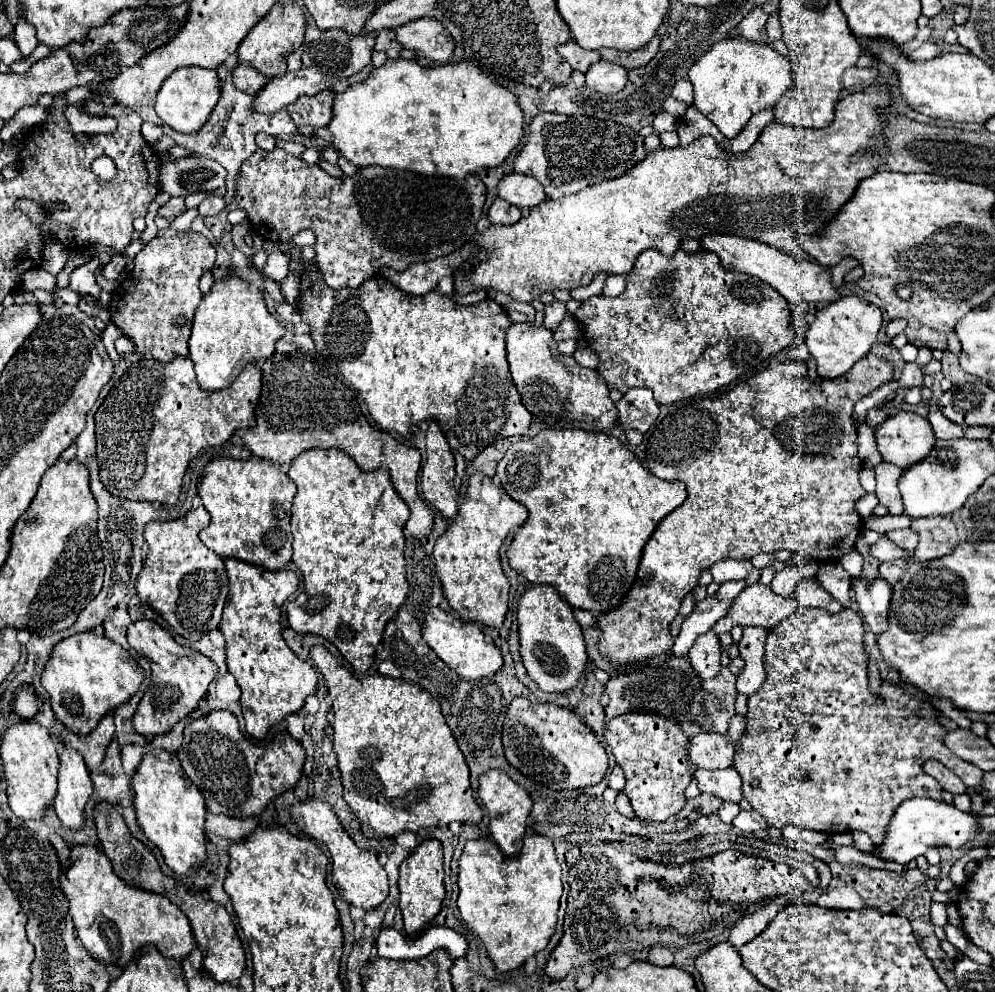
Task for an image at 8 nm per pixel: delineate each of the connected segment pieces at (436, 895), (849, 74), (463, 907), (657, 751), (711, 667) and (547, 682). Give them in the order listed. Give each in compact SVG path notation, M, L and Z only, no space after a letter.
M425 840L421 842L411 856L407 856L399 868L399 908L405 922L407 934L421 934L433 918L441 910L441 902L445 898L443 888L443 846L439 840Z
M853 66L843 74L843 86L845 88L859 88L861 84L871 84L875 78L877 78L877 68L875 66L871 66L871 68Z
M525 836L523 850L515 858L503 856L491 838L469 840L463 848L457 908L483 942L497 972L515 970L547 948L555 934L561 894L561 866L551 840L545 836Z
M649 710L625 712L605 724L603 738L625 772L627 784L623 792L629 796L631 808L639 818L665 822L687 804L685 788L691 782L691 764L687 760L689 736L675 720Z
M713 632L701 634L689 650L689 662L701 680L715 678L721 670L721 644Z
M531 586L519 600L517 622L523 666L539 690L563 694L575 688L579 678L585 674L587 650L581 626L573 618L571 606L559 598L551 586Z

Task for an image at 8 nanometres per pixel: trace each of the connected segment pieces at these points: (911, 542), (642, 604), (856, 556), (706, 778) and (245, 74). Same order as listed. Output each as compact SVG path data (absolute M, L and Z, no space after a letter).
M907 528L907 530L891 530L891 532L887 532L885 534L893 544L897 544L899 548L903 548L905 552L913 552L915 550L915 544L917 544L917 534L911 530L911 528Z
M867 354L863 360L859 360L859 364L855 364L849 372L845 372L839 378L833 380L823 380L821 384L809 384L809 374L807 374L807 364L805 362L775 362L771 366L767 366L763 370L763 374L749 378L747 382L741 382L739 386L735 386L733 390L729 390L723 398L687 398L681 402L675 402L671 406L671 412L661 418L655 428L651 430L651 436L647 440L647 468L651 470L651 474L655 474L657 478L663 480L671 480L671 482L683 482L687 486L687 500L683 502L683 506L679 506L677 510L673 510L669 516L663 518L663 522L657 526L657 530L653 532L653 536L649 538L649 542L643 548L643 558L639 562L639 570L637 570L637 580L633 582L631 590L625 594L623 602L597 616L597 626L599 626L599 644L597 650L599 654L605 658L605 662L611 668L617 666L629 666L635 662L643 662L647 658L653 656L661 656L667 654L673 646L673 636L669 634L669 624L675 620L683 598L699 584L699 572L703 568L709 568L713 562L717 560L725 560L725 558L737 558L737 560L751 560L757 554L775 554L777 550L793 550L805 558L813 558L813 560L839 560L839 556L843 556L843 552L851 550L855 546L855 540L861 532L861 516L855 510L855 502L865 496L865 488L859 484L859 470L861 470L861 460L857 456L857 430L853 426L851 420L851 412L853 412L853 404L871 394L875 388L879 388L885 382L893 380L893 366L879 360L873 354Z
M853 548L853 550L851 550L851 552L847 552L839 562L841 562L841 566L845 568L850 576L854 577L861 573L860 570L863 565L863 556L861 556L861 552L859 552L857 548Z
M697 768L693 776L703 792L715 794L731 802L739 802L743 798L743 780L735 768L725 768L725 770Z
M239 64L237 68L231 70L231 78L233 78L233 84L235 84L241 92L251 94L251 96L267 82L267 78L265 78L263 74L255 72L253 68L243 66L243 64Z

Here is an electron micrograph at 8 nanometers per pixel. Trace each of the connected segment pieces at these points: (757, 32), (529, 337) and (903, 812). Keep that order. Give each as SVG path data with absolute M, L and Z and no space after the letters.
M753 8L745 20L735 28L735 36L749 40L753 44L767 44L767 32L765 32L767 14L761 8Z
M531 322L511 324L505 342L513 382L521 394L523 406L535 418L543 418L549 428L567 426L571 420L585 422L597 430L609 430L617 424L615 404L609 398L603 376L599 376L597 370L581 368L573 356L561 354L551 330Z
M911 798L905 800L891 824L887 826L887 840L879 846L883 860L895 860L899 864L907 864L909 860L925 854L929 848L947 846L953 850L963 848L979 834L979 816L973 812L963 812L945 800L931 800L931 798Z

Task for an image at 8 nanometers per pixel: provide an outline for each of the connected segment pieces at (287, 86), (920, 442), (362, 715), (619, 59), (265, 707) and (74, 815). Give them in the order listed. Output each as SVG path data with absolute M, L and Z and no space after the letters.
M327 30L317 40L307 44L303 54L303 66L297 72L287 72L279 78L271 78L253 98L251 112L257 114L275 114L281 108L293 104L299 96L311 96L325 88L333 88L333 80L339 82L343 78L353 76L367 64L371 64L371 54L375 50L375 38L371 34L347 34L343 30Z
M897 412L875 428L875 440L885 462L905 468L931 452L935 434L927 418L915 412Z
M325 646L311 648L311 660L321 670L329 696L333 700L333 748L339 760L343 798L361 822L361 832L367 838L393 838L403 830L417 832L419 828L447 826L451 822L479 824L483 814L473 800L469 784L469 768L455 738L445 724L439 702L405 680L387 678L381 674L355 674L345 658L333 656Z
M657 34L649 44L645 44L643 48L631 50L631 52L623 52L623 50L611 50L611 48L601 48L601 58L609 60L609 62L617 62L621 66L625 66L627 70L631 68L639 68L639 66L647 66L653 58L655 52L659 52L659 44L661 44L661 34Z
M235 558L225 560L229 576L229 600L223 610L221 632L227 642L227 666L241 688L241 708L247 732L265 738L269 728L297 714L305 698L317 690L317 674L311 664L299 660L281 636L281 606L297 590L293 570L265 570Z
M63 746L59 758L59 790L53 808L65 828L81 830L85 826L85 806L93 796L93 782L77 750Z

